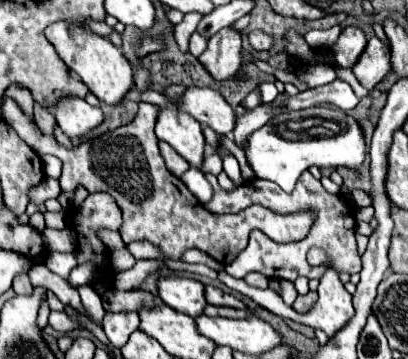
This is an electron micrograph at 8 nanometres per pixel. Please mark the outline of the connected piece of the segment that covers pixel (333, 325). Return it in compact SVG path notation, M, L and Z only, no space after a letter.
M312 248L308 252L308 260L312 260L314 266L326 266L326 272L320 278L320 286L318 286L318 300L314 302L314 306L306 314L292 312L290 320L298 322L298 324L306 324L306 326L310 326L314 330L320 328L328 336L334 336L342 328L342 304L348 306L346 324L354 316L352 296L344 288L344 284L340 282L338 272L330 264L326 252L322 252L320 248Z

